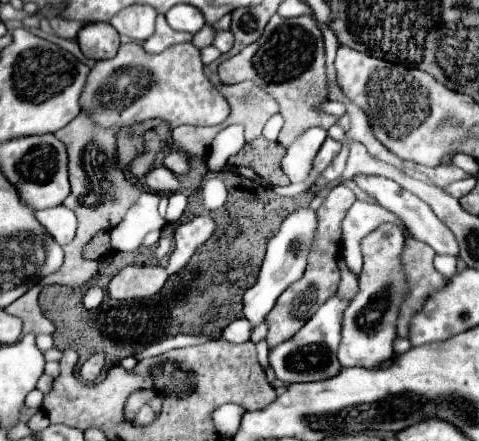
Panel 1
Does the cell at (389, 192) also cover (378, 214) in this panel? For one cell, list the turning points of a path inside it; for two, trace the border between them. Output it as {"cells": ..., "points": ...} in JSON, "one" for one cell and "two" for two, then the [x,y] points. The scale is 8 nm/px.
{"cells":"two","points":[[370,199],[378,201],[384,208],[396,214],[404,223],[404,226],[412,233],[413,239]]}

